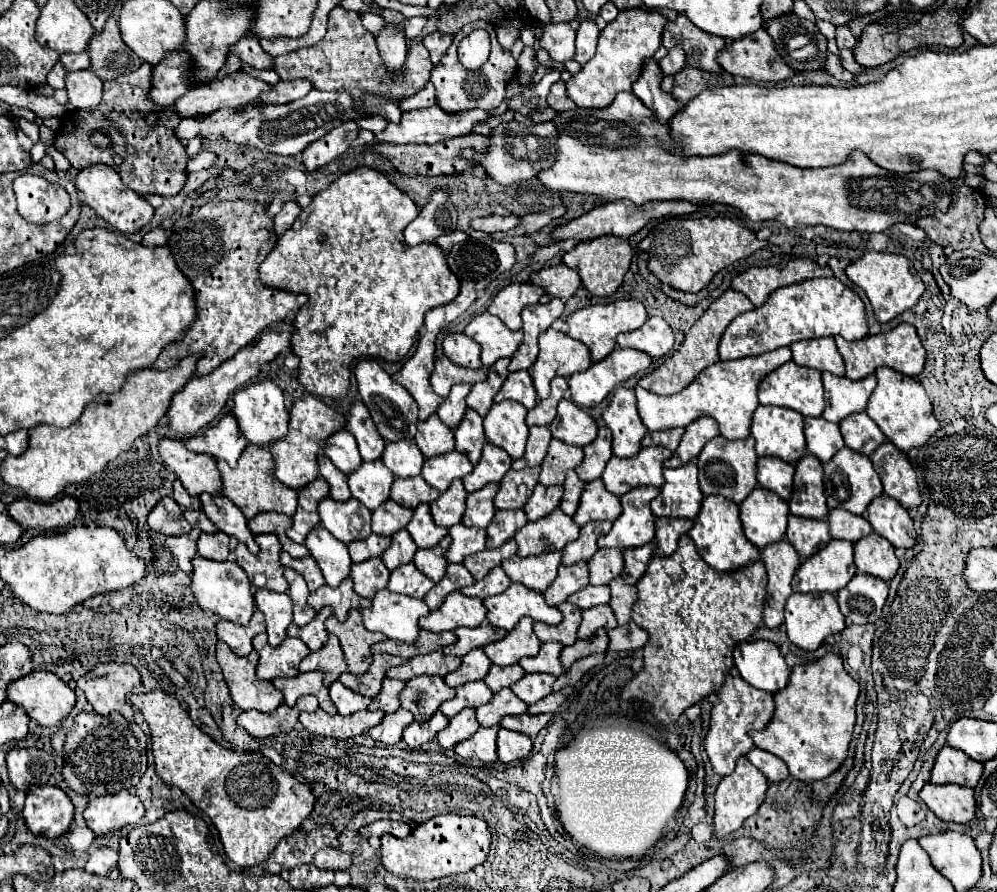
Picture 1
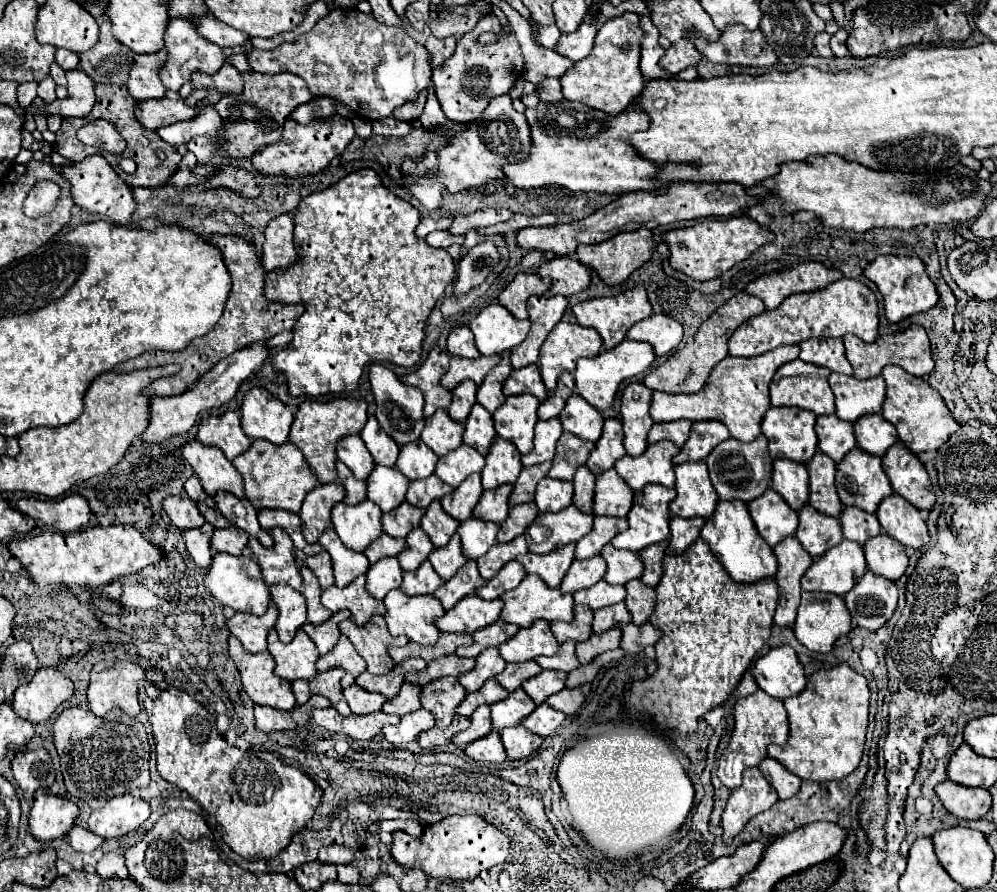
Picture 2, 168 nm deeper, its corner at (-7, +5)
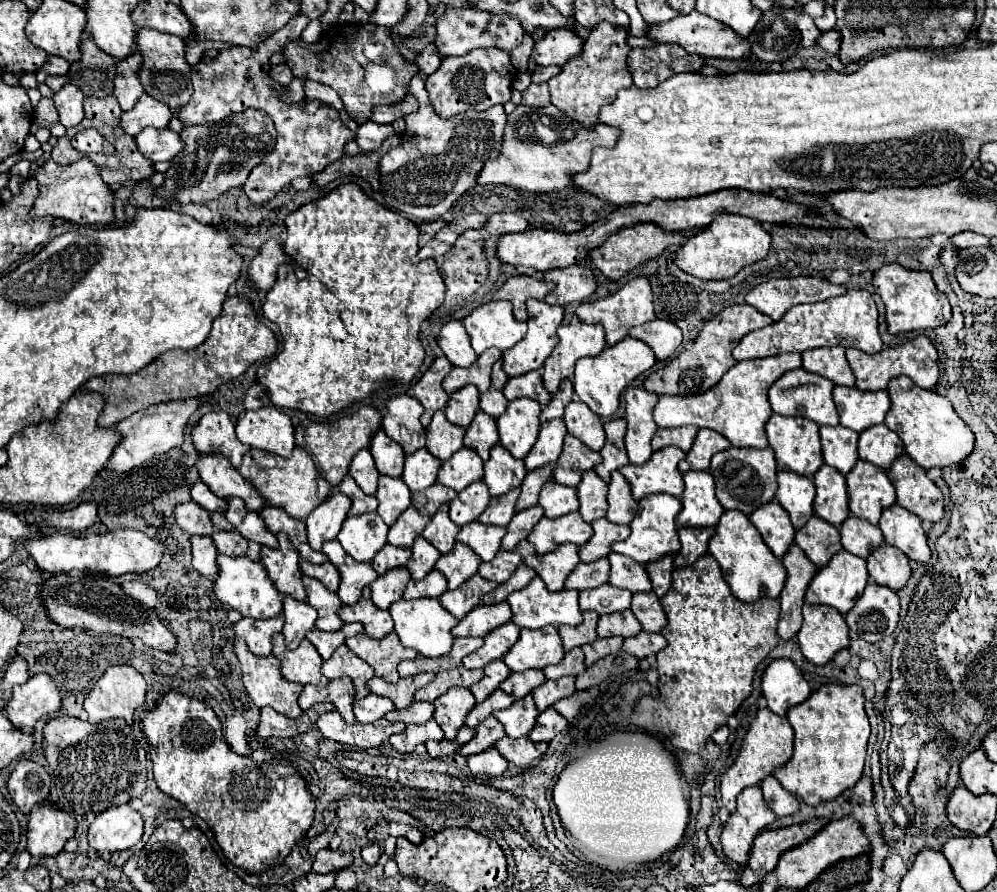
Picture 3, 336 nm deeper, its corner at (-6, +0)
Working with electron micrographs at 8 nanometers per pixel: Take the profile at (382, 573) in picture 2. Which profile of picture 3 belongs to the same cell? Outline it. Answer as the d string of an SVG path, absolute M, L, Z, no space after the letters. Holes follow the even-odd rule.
M393 569L393 571L377 577L377 581L371 583L373 603L381 609L389 609L391 603L395 603L403 597L403 591L405 591L409 579L411 579L411 575L407 569Z

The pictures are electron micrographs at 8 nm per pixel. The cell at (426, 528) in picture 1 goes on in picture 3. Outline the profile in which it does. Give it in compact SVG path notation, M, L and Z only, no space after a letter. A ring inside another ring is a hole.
M441 505L439 511L431 517L429 525L423 529L423 537L435 545L443 555L449 553L455 545L455 537L459 533L459 525L455 525L451 519L449 519L449 505Z

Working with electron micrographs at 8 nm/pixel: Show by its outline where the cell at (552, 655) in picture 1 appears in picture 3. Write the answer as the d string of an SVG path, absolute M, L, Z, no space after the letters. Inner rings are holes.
M577 647L577 649L573 649L573 651L567 651L561 663L547 667L547 669L545 669L545 675L547 675L547 679L559 679L559 677L565 677L565 675L579 675L579 673L583 673L585 669L587 669L587 667L585 667L583 651Z

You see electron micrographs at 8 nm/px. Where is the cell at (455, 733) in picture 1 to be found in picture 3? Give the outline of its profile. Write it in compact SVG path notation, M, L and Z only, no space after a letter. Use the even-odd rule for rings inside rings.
M487 717L479 727L477 727L477 733L473 737L473 741L469 741L467 745L461 747L461 755L473 755L473 753L481 753L481 751L487 751L495 745L495 741L499 741L501 737L505 735L505 729L503 725L495 719L495 717Z

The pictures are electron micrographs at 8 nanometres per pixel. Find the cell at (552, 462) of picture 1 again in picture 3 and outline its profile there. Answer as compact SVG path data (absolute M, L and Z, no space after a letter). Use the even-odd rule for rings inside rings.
M567 435L563 453L557 461L557 469L553 471L553 479L561 485L577 487L581 481L581 475L593 469L599 461L601 461L601 455L597 451L591 451L577 437Z

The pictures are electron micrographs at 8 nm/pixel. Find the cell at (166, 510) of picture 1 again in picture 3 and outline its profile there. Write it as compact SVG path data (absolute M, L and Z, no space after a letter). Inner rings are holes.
M195 501L177 505L175 519L189 535L211 535L213 533L213 523L211 523L209 511L205 511Z

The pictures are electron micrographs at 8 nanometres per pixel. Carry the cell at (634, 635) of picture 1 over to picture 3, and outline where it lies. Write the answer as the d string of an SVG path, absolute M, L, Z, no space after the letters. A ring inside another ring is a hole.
M641 631L637 637L625 639L623 651L631 653L631 655L635 655L635 657L639 657L639 659L643 659L643 657L647 657L649 653L659 653L665 645L667 645L667 641L665 641L665 637L663 637L661 633L655 633L655 635L653 635L653 633Z

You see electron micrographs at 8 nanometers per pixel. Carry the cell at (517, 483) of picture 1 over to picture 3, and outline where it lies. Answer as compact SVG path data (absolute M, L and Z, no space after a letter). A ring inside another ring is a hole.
M549 463L545 467L539 467L535 471L529 471L521 483L521 495L517 499L517 511L529 509L533 505L537 505L537 497L539 491L543 487L543 483L547 483L551 479L551 473L555 469L555 463Z

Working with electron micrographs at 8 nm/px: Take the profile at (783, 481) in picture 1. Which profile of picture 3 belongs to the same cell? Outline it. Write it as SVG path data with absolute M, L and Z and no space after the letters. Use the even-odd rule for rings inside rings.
M779 471L777 479L779 479L779 489L775 499L789 513L793 527L801 529L813 517L815 485L809 477L785 471Z

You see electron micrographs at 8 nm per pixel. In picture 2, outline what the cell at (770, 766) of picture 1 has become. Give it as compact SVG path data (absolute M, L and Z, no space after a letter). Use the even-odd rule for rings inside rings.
M766 756L760 762L760 770L766 776L766 780L774 786L774 790L778 792L778 796L782 800L790 798L790 796L794 796L798 792L800 778L794 776L794 774L790 774L782 764L778 764L778 760L772 760L770 756Z

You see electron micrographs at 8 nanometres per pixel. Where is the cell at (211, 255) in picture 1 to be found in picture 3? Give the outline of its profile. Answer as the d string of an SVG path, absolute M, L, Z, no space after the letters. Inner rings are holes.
M229 297L223 303L221 315L213 321L213 329L203 345L191 349L191 351L167 351L163 353L157 363L141 369L135 375L101 375L89 379L83 389L103 395L105 407L99 413L97 425L99 427L113 427L121 419L147 409L155 403L165 403L173 399L191 399L201 397L207 393L213 393L221 383L239 377L247 371L249 365L255 361L261 361L265 357L271 357L277 351L277 339L273 331L259 323L255 317L255 311L249 301L243 297ZM221 343L227 343L223 347Z

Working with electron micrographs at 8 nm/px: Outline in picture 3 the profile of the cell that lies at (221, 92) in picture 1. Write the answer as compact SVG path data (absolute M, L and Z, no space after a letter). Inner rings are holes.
M143 95L135 103L131 111L123 111L119 119L119 127L127 135L137 135L145 127L155 127L155 129L165 129L171 119L169 107L161 105L161 101L153 101L153 97Z

